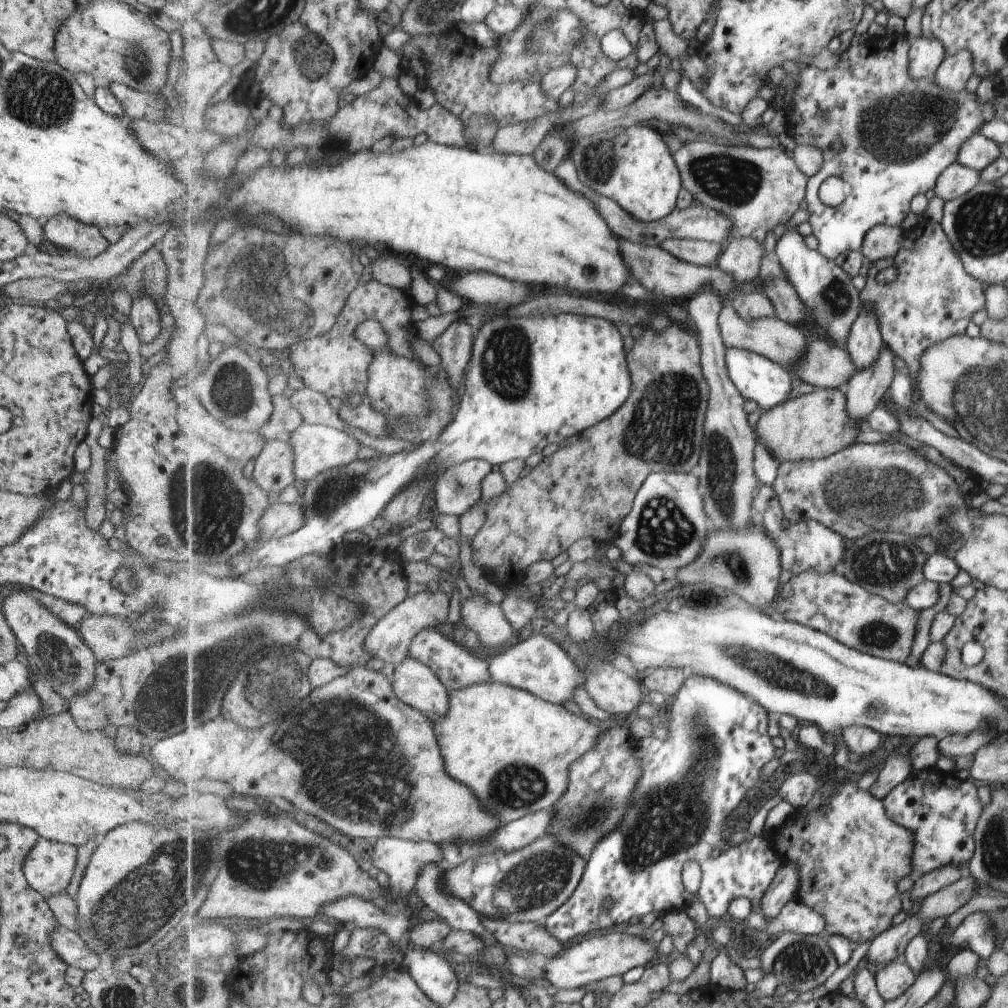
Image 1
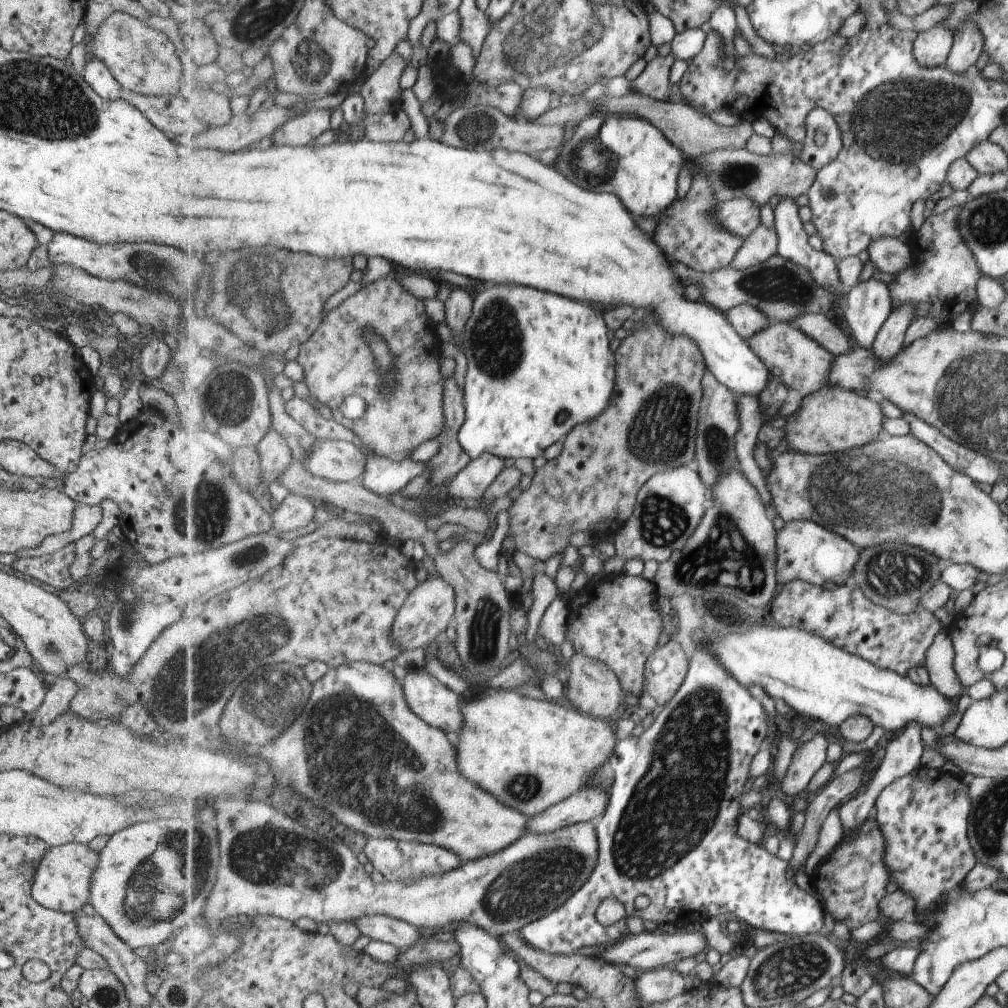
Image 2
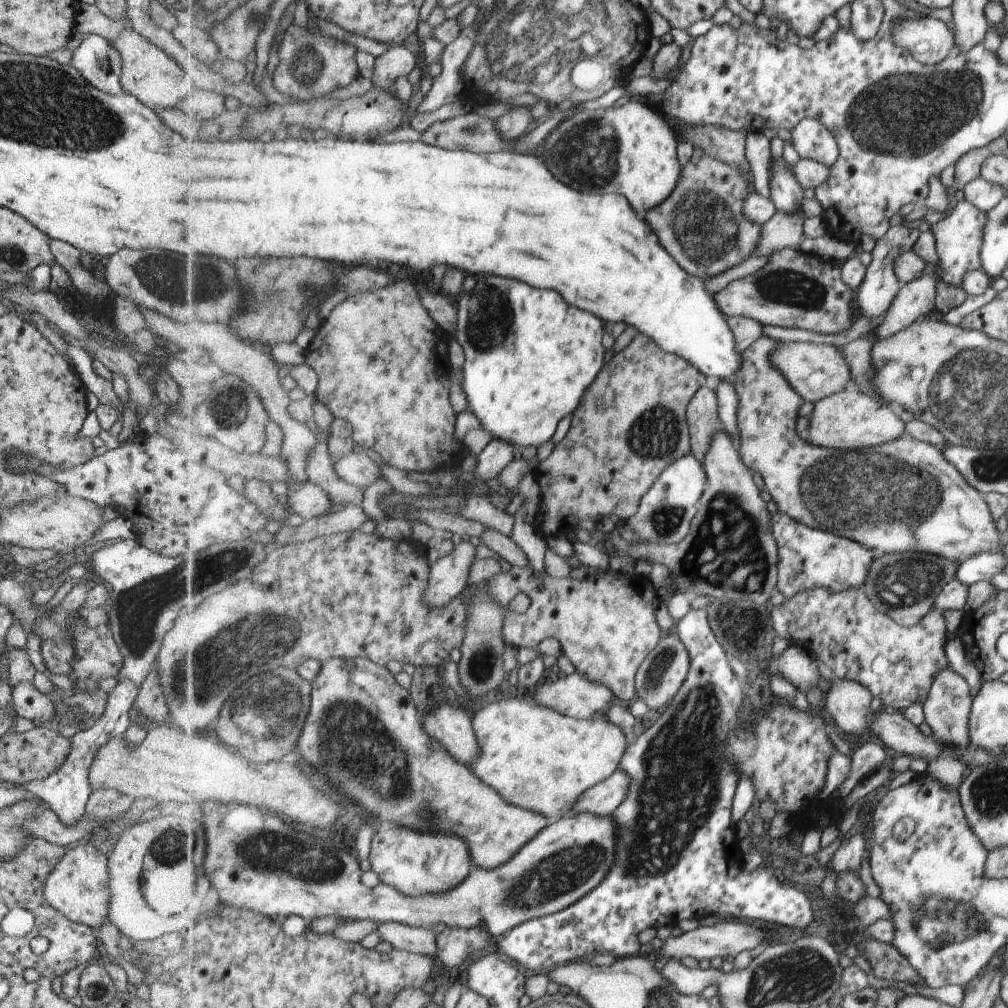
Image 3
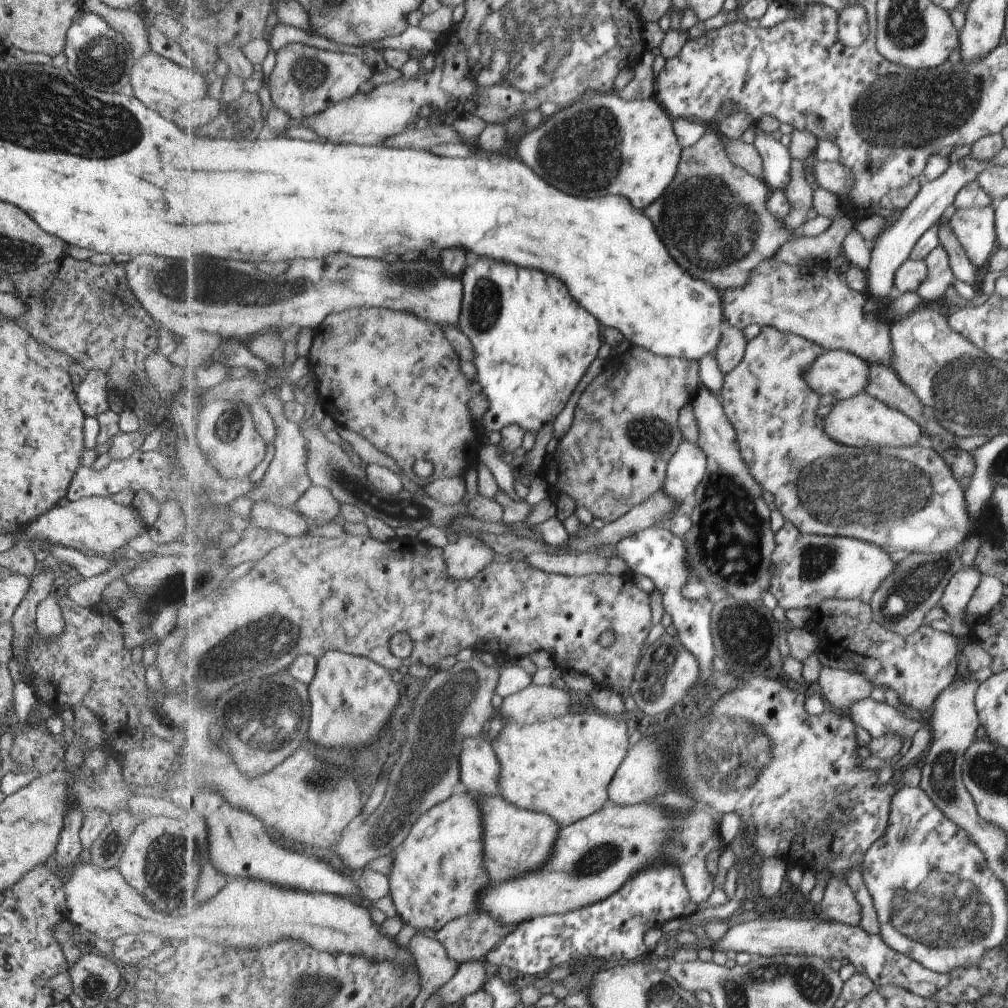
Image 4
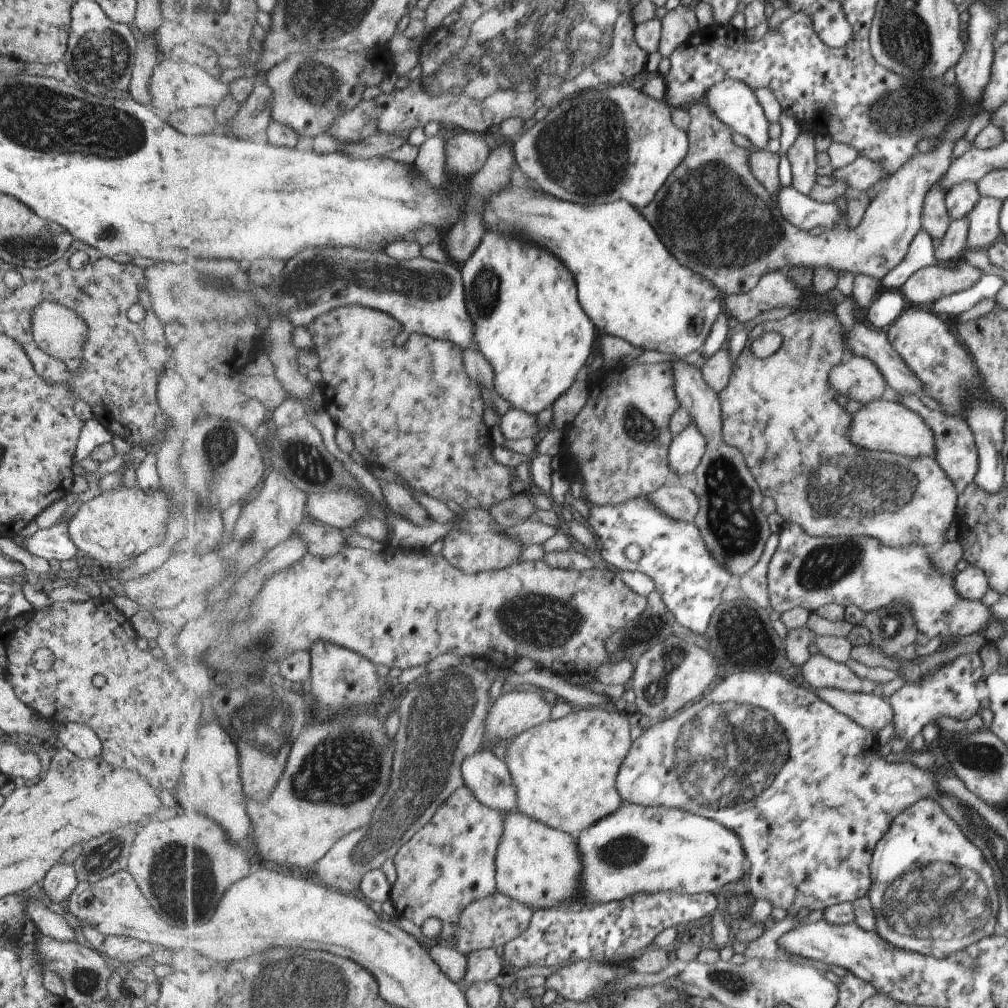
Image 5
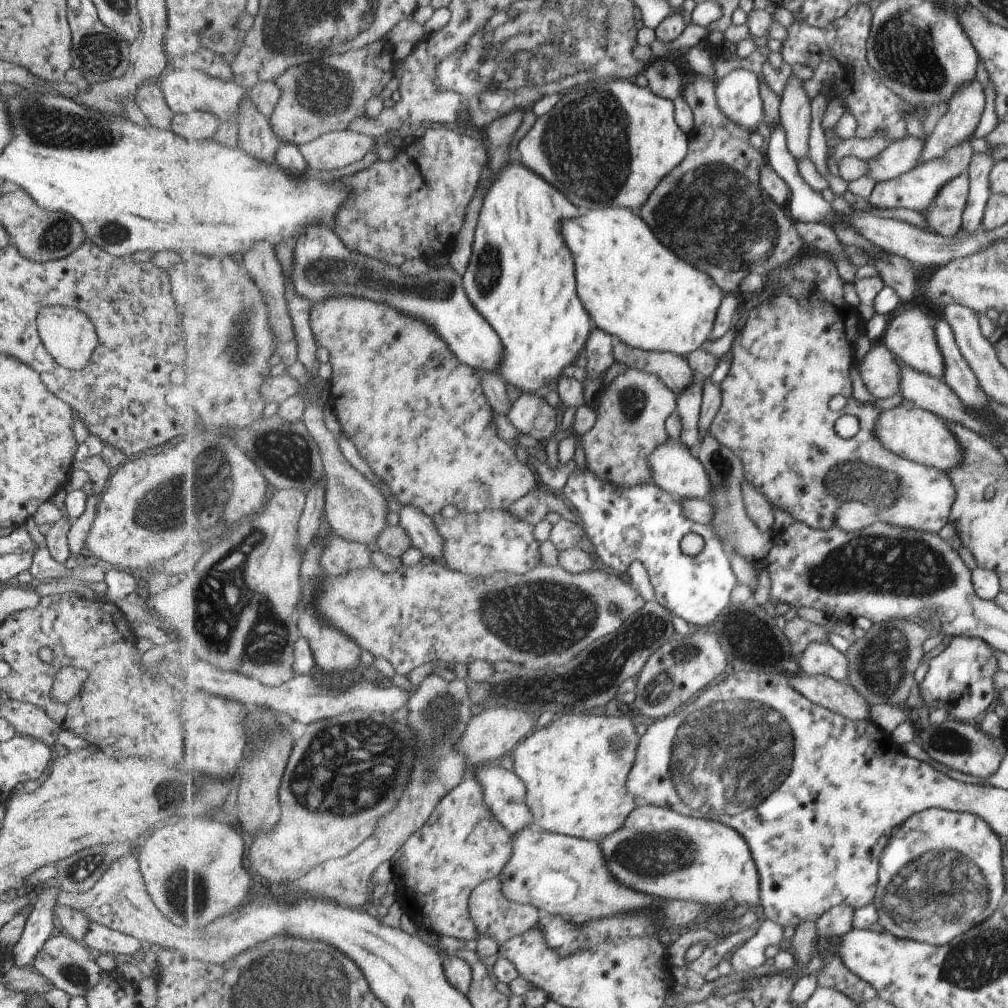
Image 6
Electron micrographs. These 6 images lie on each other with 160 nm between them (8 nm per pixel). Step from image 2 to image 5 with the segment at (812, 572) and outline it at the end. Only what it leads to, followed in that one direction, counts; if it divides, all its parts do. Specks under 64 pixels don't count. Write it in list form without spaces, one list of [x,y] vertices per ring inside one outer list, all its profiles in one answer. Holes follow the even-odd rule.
[[[784,524],[780,530],[780,543],[769,565],[768,585],[771,606],[779,613],[795,607],[805,607],[811,612],[825,604],[840,604],[842,607],[857,606],[859,610],[873,613],[889,605],[903,605],[909,609],[915,621],[916,629],[928,639],[935,636],[967,637],[981,635],[988,644],[996,644],[1006,634],[1004,620],[993,618],[989,607],[981,601],[961,598],[954,590],[954,578],[957,570],[951,573],[938,571],[929,556],[929,550],[923,545],[892,547],[877,542],[875,537],[857,535],[853,538],[840,536],[813,537],[800,524]]]

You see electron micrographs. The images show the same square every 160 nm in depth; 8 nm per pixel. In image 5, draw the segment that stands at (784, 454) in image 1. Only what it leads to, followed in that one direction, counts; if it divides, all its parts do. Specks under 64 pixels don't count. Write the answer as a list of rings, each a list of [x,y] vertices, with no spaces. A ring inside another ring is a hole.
[[[877,399],[865,403],[856,413],[851,414],[849,438],[853,444],[872,451],[885,451],[904,457],[935,458],[934,434],[928,424],[915,411],[899,401]]]

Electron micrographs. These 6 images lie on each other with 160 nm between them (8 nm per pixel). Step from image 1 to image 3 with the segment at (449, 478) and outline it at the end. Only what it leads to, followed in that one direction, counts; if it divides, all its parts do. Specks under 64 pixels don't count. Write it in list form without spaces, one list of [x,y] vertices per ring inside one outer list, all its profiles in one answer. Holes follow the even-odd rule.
[[[492,439],[477,456],[474,475],[494,486],[500,474],[515,460],[514,444],[501,439]]]

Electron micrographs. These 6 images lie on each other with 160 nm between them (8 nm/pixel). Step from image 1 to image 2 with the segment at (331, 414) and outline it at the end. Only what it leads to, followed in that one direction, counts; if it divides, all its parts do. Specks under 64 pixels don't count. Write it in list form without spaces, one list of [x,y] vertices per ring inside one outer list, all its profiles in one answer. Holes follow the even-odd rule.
[[[296,396],[287,402],[285,410],[287,410],[297,422],[300,422],[301,426],[303,426],[310,435],[313,435],[315,439],[318,438],[316,437],[317,433],[318,435],[328,435],[336,422],[335,420],[324,419],[312,405],[311,401]]]

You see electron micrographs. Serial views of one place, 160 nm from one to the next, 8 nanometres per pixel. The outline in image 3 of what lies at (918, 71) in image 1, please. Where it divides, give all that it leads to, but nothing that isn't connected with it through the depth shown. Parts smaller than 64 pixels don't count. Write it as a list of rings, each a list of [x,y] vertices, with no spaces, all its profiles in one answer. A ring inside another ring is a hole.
[[[901,4],[901,6],[904,7],[904,11],[900,13],[900,17],[899,17],[900,21],[898,23],[892,24],[893,25],[893,30],[892,30],[893,45],[897,45],[898,47],[905,49],[906,52],[909,55],[912,55],[912,57],[916,59],[918,63],[924,64],[924,65],[937,64],[938,62],[941,62],[943,59],[949,56],[951,53],[953,53],[954,36],[953,36],[953,33],[950,32],[947,29],[947,27],[945,27],[945,23],[943,23],[943,21],[935,19],[935,17],[933,17],[932,14],[921,15],[920,13],[906,11],[905,5]]]

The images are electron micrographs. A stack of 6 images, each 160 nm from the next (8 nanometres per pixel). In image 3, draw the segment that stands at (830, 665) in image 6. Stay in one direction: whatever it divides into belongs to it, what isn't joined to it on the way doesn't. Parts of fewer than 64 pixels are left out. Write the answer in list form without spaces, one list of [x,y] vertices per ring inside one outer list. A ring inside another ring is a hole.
[[[833,677],[832,685],[826,696],[825,708],[835,719],[835,724],[839,727],[841,734],[859,735],[865,732],[869,722],[869,702],[872,694],[860,682],[853,679],[842,679]]]

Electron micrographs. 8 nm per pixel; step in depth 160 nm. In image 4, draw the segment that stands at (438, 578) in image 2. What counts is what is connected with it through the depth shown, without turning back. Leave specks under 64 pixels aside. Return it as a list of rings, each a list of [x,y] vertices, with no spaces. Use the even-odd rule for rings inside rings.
[[[476,535],[459,536],[444,548],[448,573],[456,579],[473,579],[495,560],[495,549]]]

